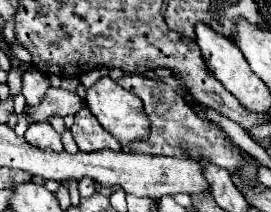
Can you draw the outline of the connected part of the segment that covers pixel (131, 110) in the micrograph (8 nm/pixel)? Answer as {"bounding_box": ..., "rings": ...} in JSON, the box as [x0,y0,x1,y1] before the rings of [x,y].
{"bounding_box":[84,76,148,144],"rings":[[[102,76],[94,86],[86,90],[84,104],[94,112],[98,122],[116,138],[120,144],[128,144],[132,140],[142,140],[148,136],[148,116],[144,116],[144,108],[140,104],[140,98],[124,90],[120,84],[116,84],[110,76]]]}

